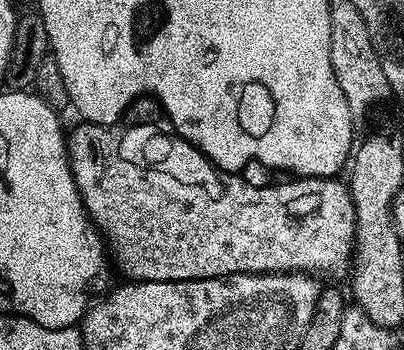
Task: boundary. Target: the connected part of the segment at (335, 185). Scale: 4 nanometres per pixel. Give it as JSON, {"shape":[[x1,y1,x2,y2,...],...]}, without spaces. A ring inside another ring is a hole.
{"shape":[[142,122,122,130,121,139,119,139,119,156,125,161,133,162,133,153,137,151,147,151,147,163,158,174,159,172,167,175,166,179,159,179,159,175,153,173,149,178,143,179,143,175,137,175,137,183,125,183,117,193,105,193,111,189,103,187,103,179,95,175,98,169,83,167,83,145,69,152,69,163,72,165,73,180,76,181,77,188,80,191,81,199,84,202,85,211,88,213,90,222,104,235,107,240,112,258,113,255,126,274,125,277,133,281,155,280,203,280,218,279,224,275,246,275,255,273,256,275,268,273,270,271,304,271,306,273,318,273,317,271,326,271,329,275,341,275,350,270,351,260,355,255,355,240,357,237,357,217,355,215,355,205,353,198,349,196,348,186,340,178,332,179,306,179,304,177,290,178,290,183,270,182,268,187,255,185,248,178,232,171,221,171,218,167,212,166,210,159,199,149,187,143,181,135,167,131,167,133,157,129,153,123]]}

